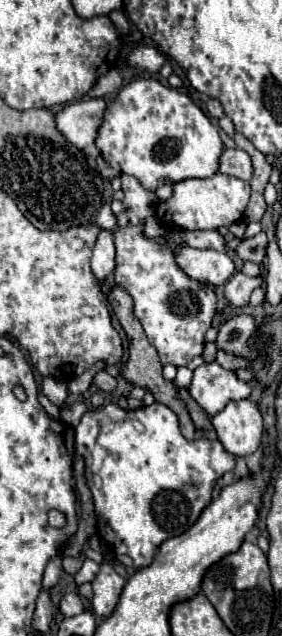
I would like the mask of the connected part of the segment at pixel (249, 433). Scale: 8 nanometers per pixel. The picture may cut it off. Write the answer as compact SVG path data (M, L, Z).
M250 399L230 401L218 415L212 417L218 441L228 453L244 457L254 453L262 441L262 415Z

